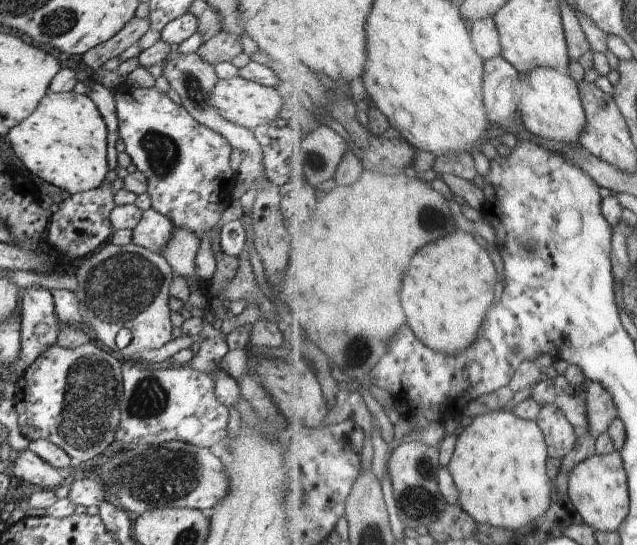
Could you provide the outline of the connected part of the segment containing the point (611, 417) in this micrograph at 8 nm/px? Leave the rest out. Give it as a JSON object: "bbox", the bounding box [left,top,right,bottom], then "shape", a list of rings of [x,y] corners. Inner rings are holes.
{"bbox":[588,381,621,436],"shape":[[[591,381],[588,385],[591,429],[596,436],[610,432],[617,418],[621,418],[621,408],[615,394],[603,382]]]}

